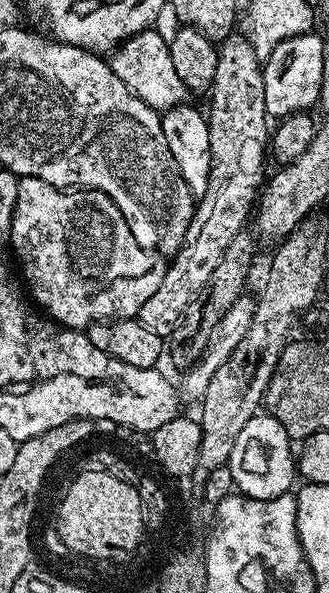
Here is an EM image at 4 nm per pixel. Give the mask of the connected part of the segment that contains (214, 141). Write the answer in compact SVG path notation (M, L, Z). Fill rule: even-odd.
M232 36L222 43L219 50L219 63L217 64L217 76L215 77L215 84L209 91L209 97L211 97L211 110L209 109L209 117L207 123L209 124L209 148L211 149L211 167L209 168L209 184L207 190L198 199L195 215L191 221L191 227L187 230L187 238L183 242L182 248L178 254L174 255L170 259L165 276L161 280L161 284L157 288L157 292L153 292L153 296L149 296L149 300L145 300L145 304L141 304L137 315L137 321L141 324L145 324L145 328L149 328L153 332L157 332L160 336L170 336L175 328L178 326L178 322L182 320L182 316L186 311L187 305L199 297L203 289L206 288L207 281L213 275L213 270L217 268L217 264L221 261L221 256L225 253L225 248L228 248L232 243L233 238L245 230L248 225L247 217L249 219L253 214L253 207L257 202L257 195L260 193L261 187L265 182L265 173L263 174L263 161L268 161L269 158L269 126L267 130L267 122L269 123L269 115L265 108L265 88L263 87L263 67L261 65L261 59L256 56L255 49L251 47L250 42L243 36Z

